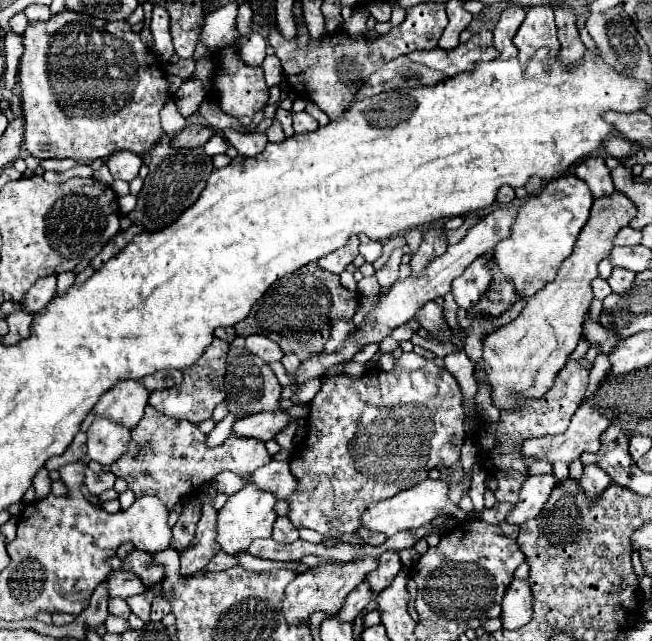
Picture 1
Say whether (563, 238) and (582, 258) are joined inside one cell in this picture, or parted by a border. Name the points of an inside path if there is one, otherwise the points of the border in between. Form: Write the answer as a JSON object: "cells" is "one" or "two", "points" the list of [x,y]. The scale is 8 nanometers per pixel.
{"cells":"two","points":[[558,273],[562,262],[566,261],[566,258],[569,258],[570,254],[573,253],[578,236],[587,223]]}

